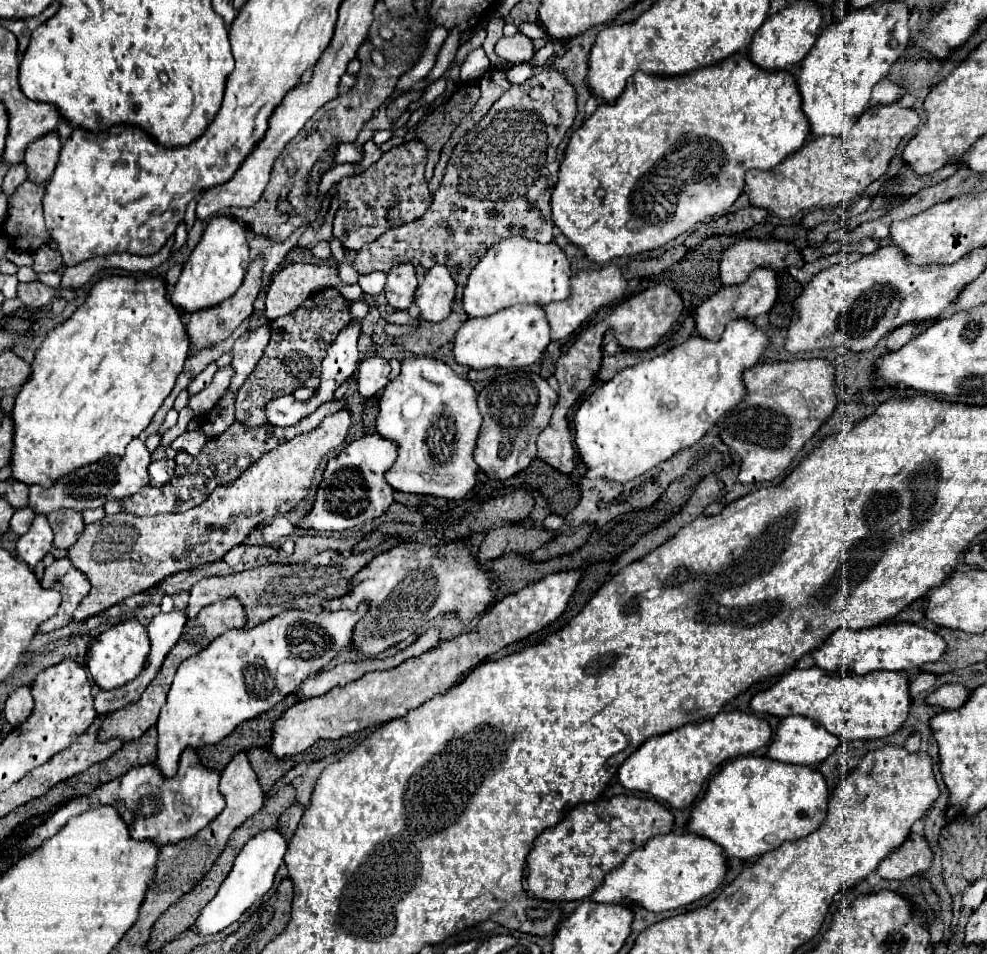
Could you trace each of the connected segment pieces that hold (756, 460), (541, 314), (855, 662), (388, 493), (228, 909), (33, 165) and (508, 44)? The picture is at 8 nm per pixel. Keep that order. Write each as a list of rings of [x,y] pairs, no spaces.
[[[798,359],[798,361],[762,361],[754,369],[748,369],[744,373],[748,397],[728,411],[720,421],[720,437],[722,441],[734,449],[740,459],[740,483],[762,483],[762,481],[774,481],[784,477],[786,469],[790,467],[792,459],[798,455],[798,451],[804,447],[804,443],[820,429],[820,425],[836,411],[840,399],[838,399],[838,383],[836,383],[836,365],[828,359]]]
[[[524,303],[508,307],[488,317],[468,319],[454,337],[454,357],[472,369],[488,367],[526,367],[540,359],[550,343],[550,325],[542,305]]]
[[[884,623],[870,629],[850,631],[838,629],[820,649],[812,651],[816,665],[834,671],[838,667],[850,669],[856,675],[866,675],[872,671],[902,671],[910,667],[922,667],[930,661],[940,661],[946,653],[946,641],[930,629],[924,629],[916,623]]]
[[[378,433],[364,435],[362,439],[344,447],[338,457],[328,461],[324,479],[316,493],[314,509],[300,523],[300,527],[316,531],[344,531],[362,525],[374,517],[380,517],[394,501],[394,489],[386,481],[386,471],[394,465],[396,453],[396,441],[384,439]]]
[[[266,829],[258,835],[254,835],[238,853],[232,871],[228,873],[228,877],[224,879],[224,883],[220,885],[216,897],[202,909],[196,927],[198,933],[218,933],[222,929],[226,929],[228,925],[236,923],[246,909],[250,909],[256,901],[260,901],[264,897],[266,891],[270,891],[272,883],[274,883],[274,875],[278,871],[278,867],[282,865],[282,857],[286,853],[286,841],[282,837],[282,833],[278,829]]]
[[[50,131],[28,145],[24,163],[28,167],[30,181],[46,181],[52,177],[60,149],[62,149],[62,141],[58,131]]]
[[[516,33],[512,37],[502,37],[496,43],[496,55],[510,61],[510,63],[524,63],[534,57],[536,49],[532,45],[532,39],[528,39],[522,33]]]

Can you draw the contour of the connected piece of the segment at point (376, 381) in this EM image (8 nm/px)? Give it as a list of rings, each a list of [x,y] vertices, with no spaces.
[[[382,357],[364,359],[358,365],[358,375],[356,375],[358,393],[366,399],[376,395],[378,391],[382,391],[386,387],[388,373],[390,373],[390,365],[386,359],[382,359]]]

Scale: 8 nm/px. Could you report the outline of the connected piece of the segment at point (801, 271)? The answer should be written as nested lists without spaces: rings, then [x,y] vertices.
[[[826,255],[826,257],[812,261],[812,263],[806,263],[804,267],[790,267],[788,271],[794,279],[798,279],[802,285],[806,285],[818,271],[822,271],[822,269],[826,269],[826,267],[838,263],[838,261],[840,261],[840,255]]]

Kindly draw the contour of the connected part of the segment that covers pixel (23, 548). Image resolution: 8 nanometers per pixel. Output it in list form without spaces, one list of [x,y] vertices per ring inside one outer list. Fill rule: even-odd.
[[[36,515],[28,533],[24,533],[16,543],[18,557],[26,561],[30,567],[34,567],[50,551],[52,539],[54,539],[54,533],[48,519],[44,515]]]

